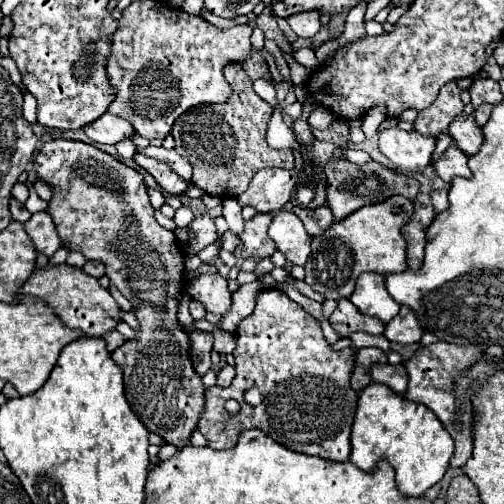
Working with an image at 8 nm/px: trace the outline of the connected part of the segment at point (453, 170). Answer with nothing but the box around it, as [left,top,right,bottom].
[432,144,470,182]

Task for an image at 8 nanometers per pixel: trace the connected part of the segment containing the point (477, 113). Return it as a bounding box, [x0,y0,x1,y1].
[474,104,492,128]

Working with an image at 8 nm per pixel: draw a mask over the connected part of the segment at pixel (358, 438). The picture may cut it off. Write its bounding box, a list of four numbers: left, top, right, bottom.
[350,384,454,496]

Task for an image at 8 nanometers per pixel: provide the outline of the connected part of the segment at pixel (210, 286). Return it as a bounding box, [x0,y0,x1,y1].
[186,274,232,314]

